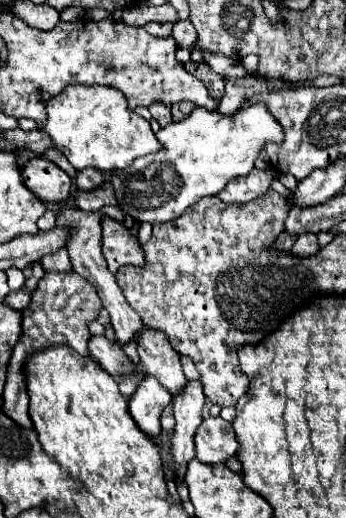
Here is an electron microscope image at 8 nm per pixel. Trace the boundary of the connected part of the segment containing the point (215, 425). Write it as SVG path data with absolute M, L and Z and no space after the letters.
M219 416L205 418L197 428L193 442L195 442L197 460L203 464L223 464L239 450L233 426Z

